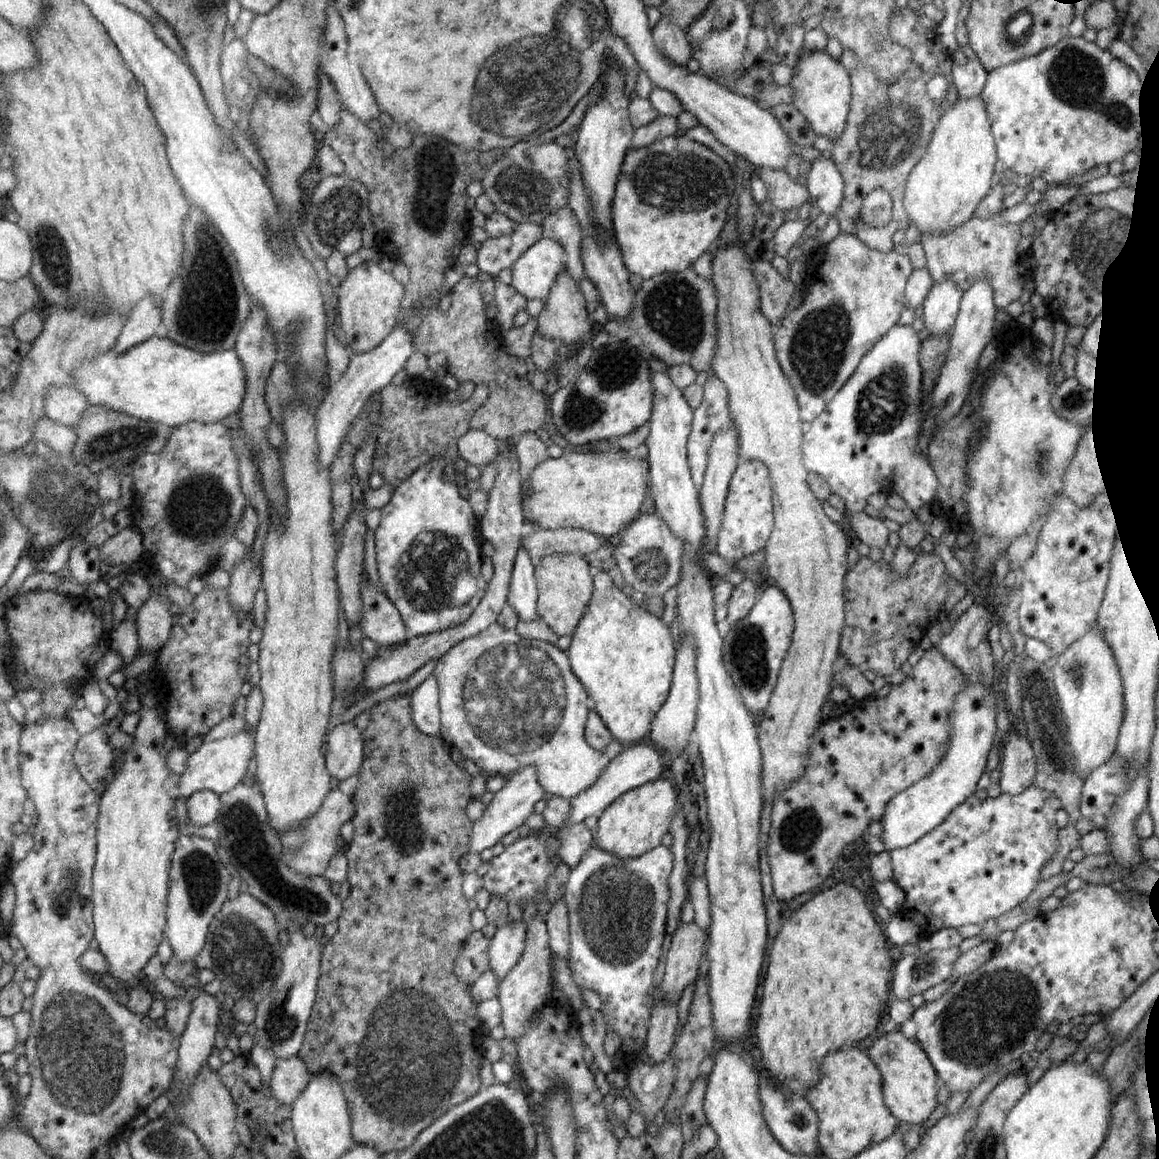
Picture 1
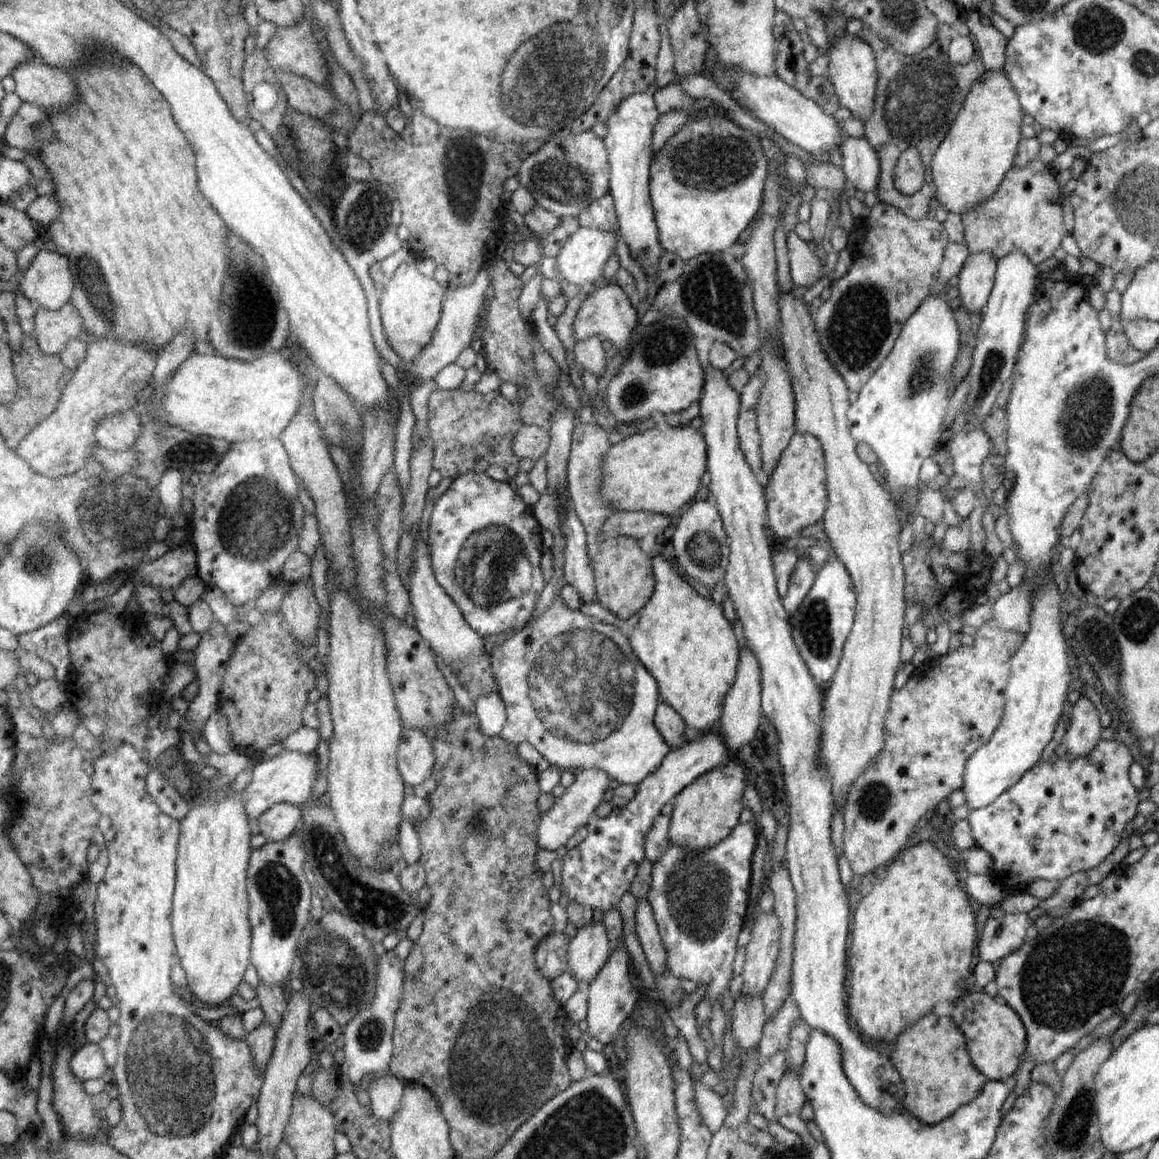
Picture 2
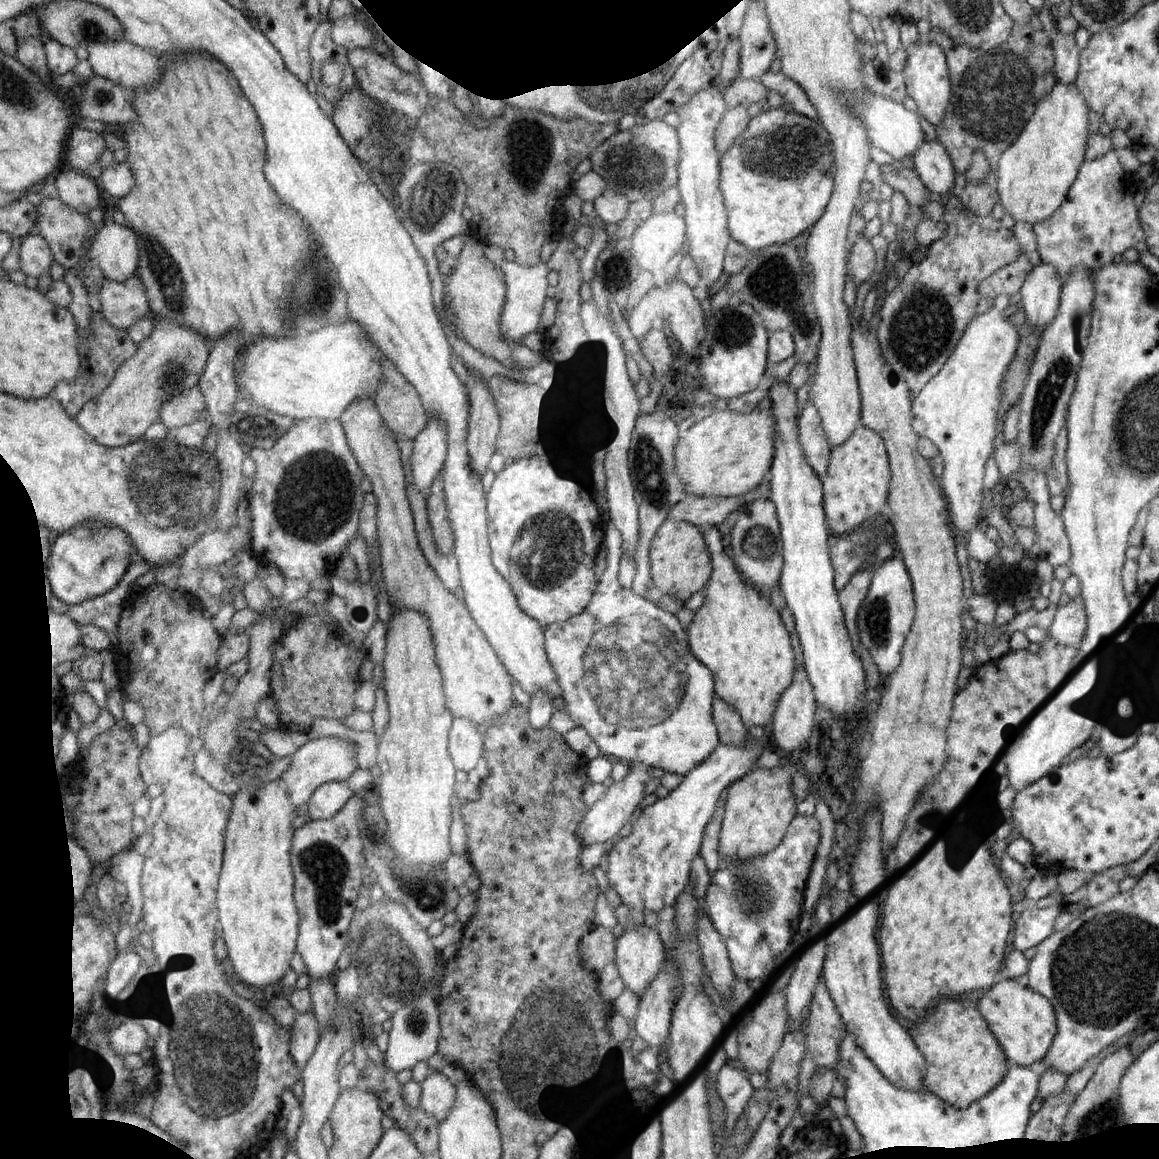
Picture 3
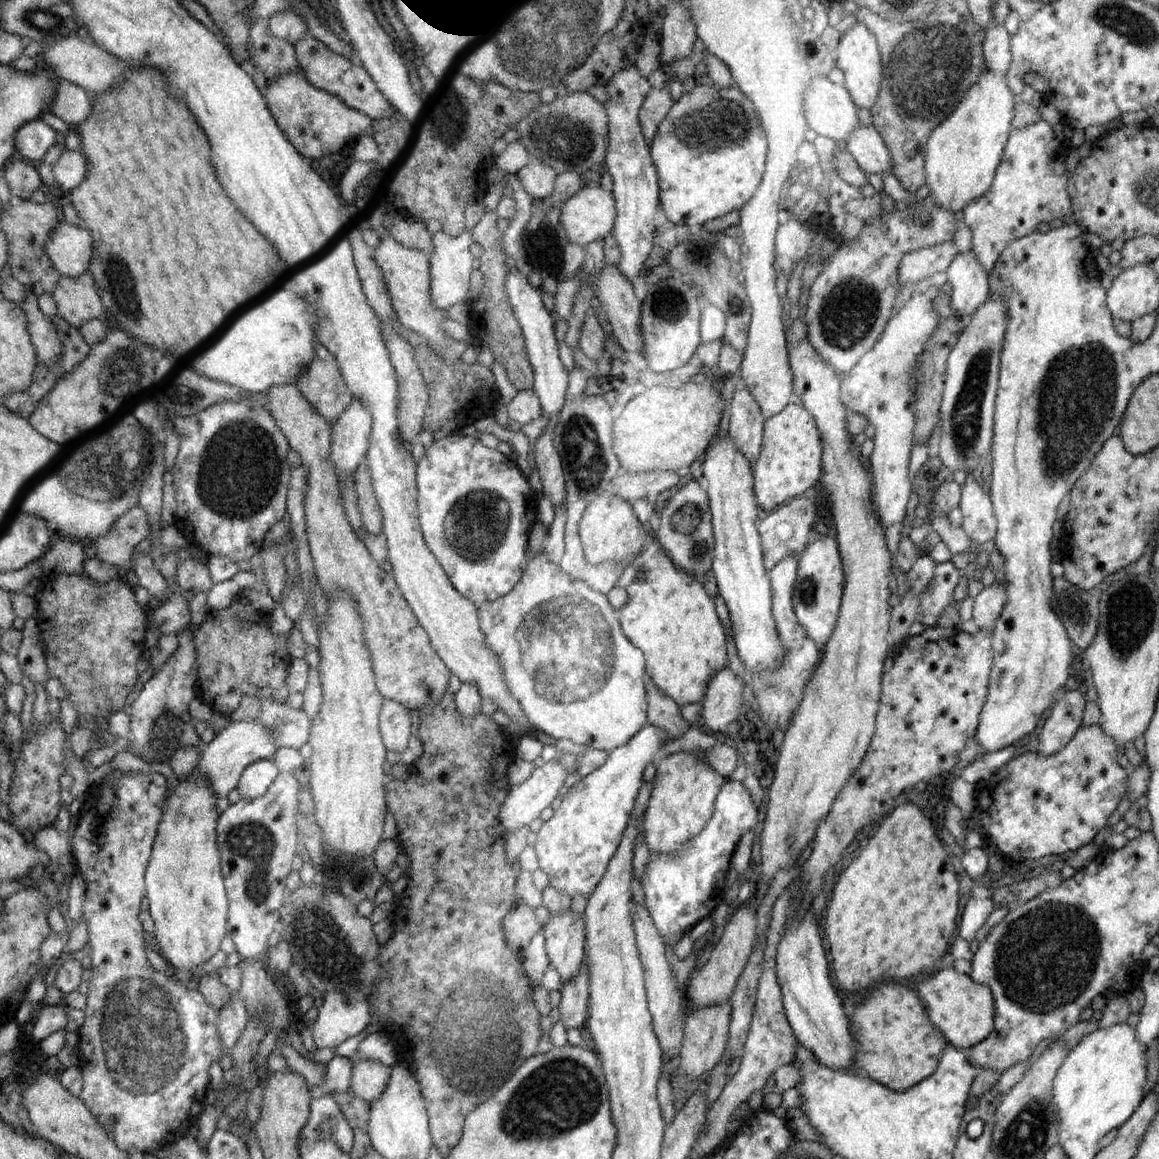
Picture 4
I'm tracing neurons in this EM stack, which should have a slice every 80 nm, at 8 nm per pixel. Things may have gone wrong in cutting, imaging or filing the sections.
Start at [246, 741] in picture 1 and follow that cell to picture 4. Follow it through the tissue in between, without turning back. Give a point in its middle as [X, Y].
[224, 761]

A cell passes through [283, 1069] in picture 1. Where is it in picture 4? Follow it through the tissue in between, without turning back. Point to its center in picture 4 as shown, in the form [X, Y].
[369, 1077]

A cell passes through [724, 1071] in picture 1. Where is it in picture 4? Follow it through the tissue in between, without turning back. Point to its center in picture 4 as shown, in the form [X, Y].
[895, 1139]

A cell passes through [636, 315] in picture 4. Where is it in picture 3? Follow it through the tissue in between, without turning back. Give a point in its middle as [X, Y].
[679, 304]

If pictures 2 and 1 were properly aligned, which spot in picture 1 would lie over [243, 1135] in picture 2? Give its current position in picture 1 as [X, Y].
[146, 1120]

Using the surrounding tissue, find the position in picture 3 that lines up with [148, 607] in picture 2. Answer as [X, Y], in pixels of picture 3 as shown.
[202, 581]

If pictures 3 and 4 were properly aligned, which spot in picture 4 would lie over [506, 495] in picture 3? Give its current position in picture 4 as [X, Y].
[434, 471]

